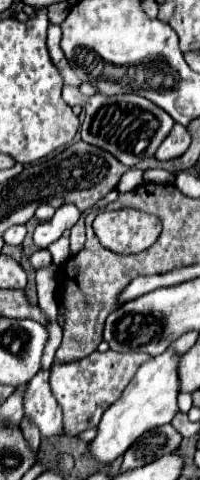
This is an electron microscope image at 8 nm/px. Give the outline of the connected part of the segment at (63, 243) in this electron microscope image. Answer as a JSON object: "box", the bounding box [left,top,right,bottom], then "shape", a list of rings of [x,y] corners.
{"box":[47,237,69,265],"shape":[[[61,237],[57,239],[55,243],[51,243],[51,247],[47,249],[51,253],[51,259],[53,259],[53,265],[61,265],[63,259],[69,257],[69,239],[67,237]]]}

